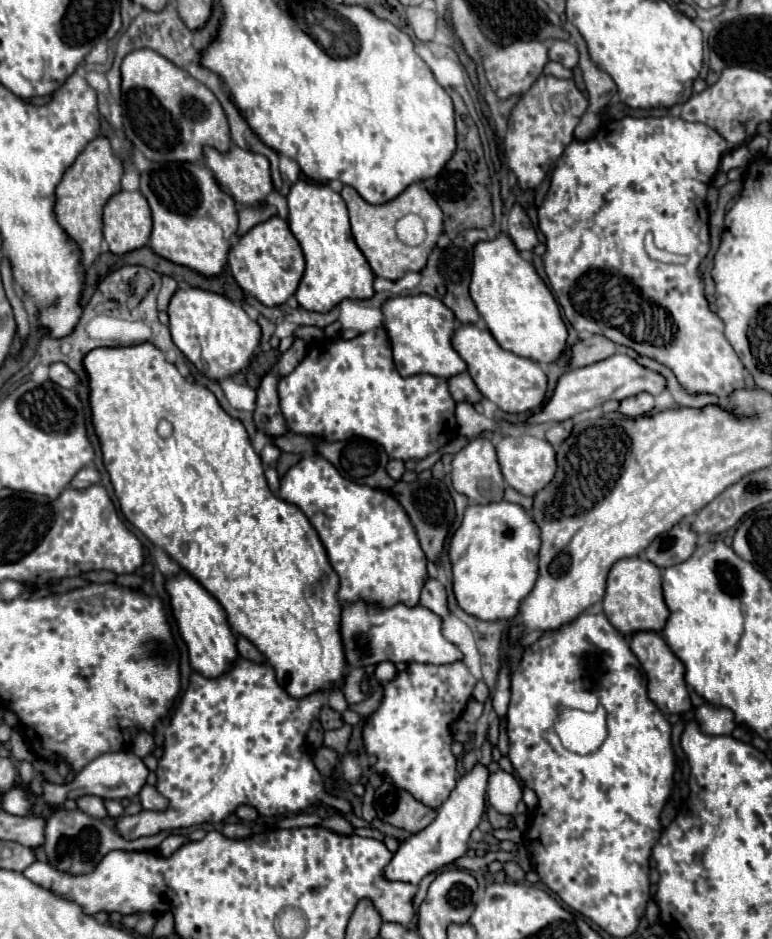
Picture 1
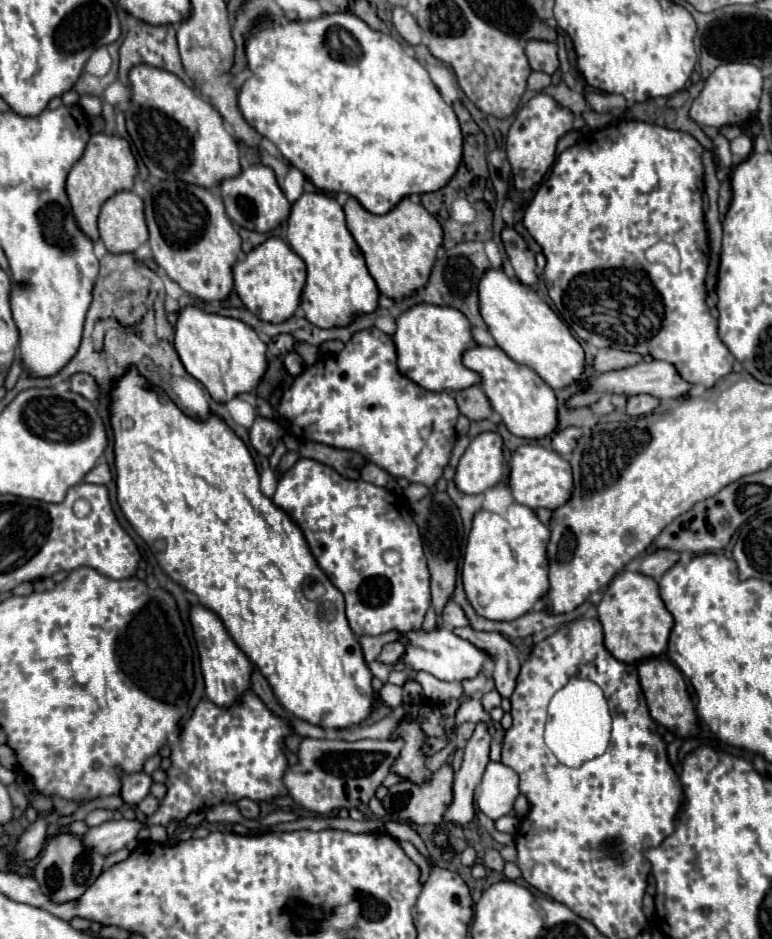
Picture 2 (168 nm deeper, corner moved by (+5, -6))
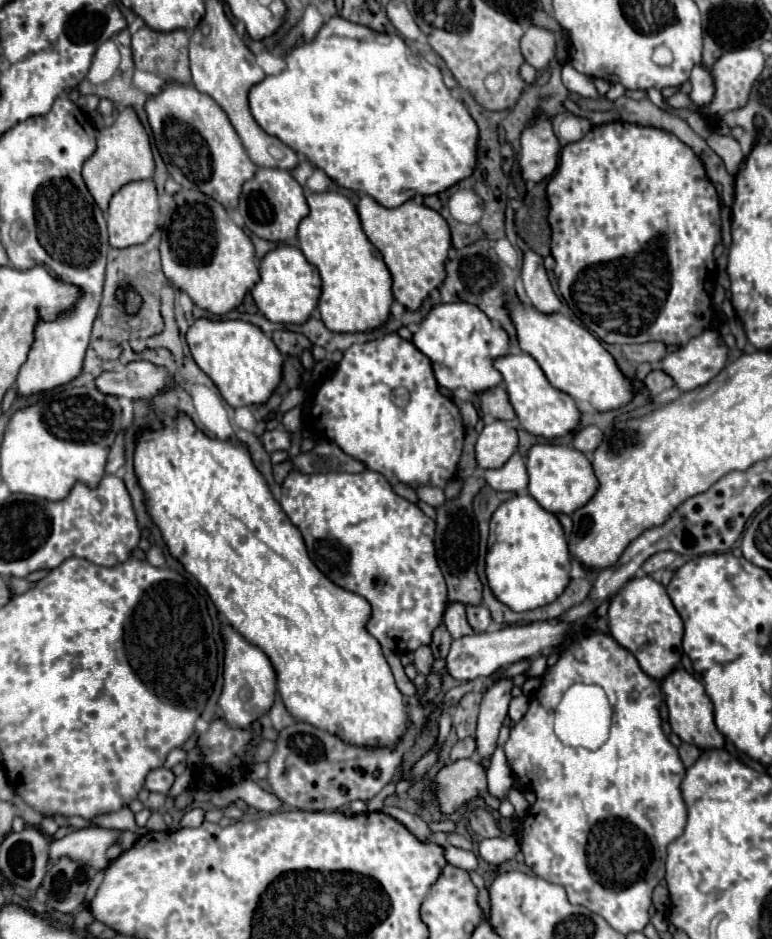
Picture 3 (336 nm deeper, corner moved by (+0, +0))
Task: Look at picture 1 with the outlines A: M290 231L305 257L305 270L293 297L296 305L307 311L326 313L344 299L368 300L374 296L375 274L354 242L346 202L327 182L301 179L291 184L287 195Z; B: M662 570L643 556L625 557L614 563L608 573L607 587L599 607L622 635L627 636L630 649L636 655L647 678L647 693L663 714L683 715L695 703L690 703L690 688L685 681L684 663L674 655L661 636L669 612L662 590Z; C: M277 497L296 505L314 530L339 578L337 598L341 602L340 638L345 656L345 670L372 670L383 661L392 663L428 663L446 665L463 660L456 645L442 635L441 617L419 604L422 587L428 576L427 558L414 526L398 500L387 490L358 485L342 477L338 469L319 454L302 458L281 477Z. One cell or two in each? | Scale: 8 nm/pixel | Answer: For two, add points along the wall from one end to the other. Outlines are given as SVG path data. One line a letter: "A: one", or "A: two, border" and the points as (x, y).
A: one
B: two, border (660, 632), (656, 630), (636, 630), (627, 636)
C: two, border (341, 604), (359, 598), (387, 607), (396, 602), (409, 606), (418, 604)

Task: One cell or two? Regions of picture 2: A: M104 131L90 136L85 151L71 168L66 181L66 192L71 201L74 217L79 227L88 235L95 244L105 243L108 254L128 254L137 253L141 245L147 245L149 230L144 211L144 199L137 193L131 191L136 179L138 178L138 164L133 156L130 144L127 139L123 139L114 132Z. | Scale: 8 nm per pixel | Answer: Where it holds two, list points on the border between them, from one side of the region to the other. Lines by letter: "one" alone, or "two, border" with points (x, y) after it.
A: two, border (130, 190), (115, 192), (100, 207), (96, 217), (96, 227), (100, 240)

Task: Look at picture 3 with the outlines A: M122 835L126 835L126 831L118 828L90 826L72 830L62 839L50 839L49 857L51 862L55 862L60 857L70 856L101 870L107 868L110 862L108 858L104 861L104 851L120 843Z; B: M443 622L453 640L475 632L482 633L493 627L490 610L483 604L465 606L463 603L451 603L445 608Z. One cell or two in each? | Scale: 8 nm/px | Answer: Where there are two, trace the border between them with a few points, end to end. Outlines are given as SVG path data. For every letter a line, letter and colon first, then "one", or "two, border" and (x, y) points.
A: one
B: two, border (465, 606), (466, 620), (475, 631)

